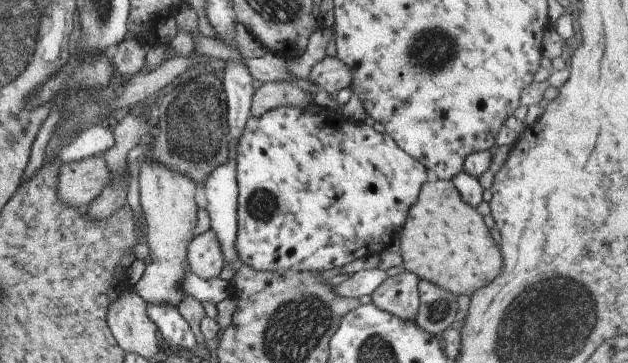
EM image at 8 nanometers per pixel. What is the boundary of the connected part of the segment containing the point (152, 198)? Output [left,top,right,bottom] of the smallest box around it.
[132,149,197,306]

